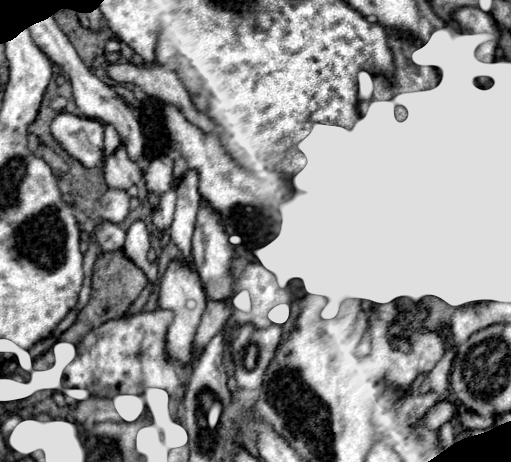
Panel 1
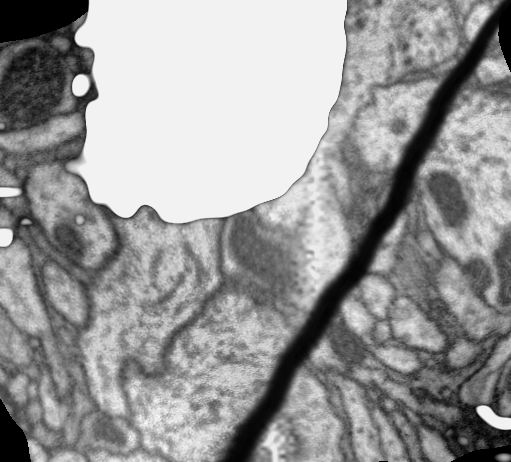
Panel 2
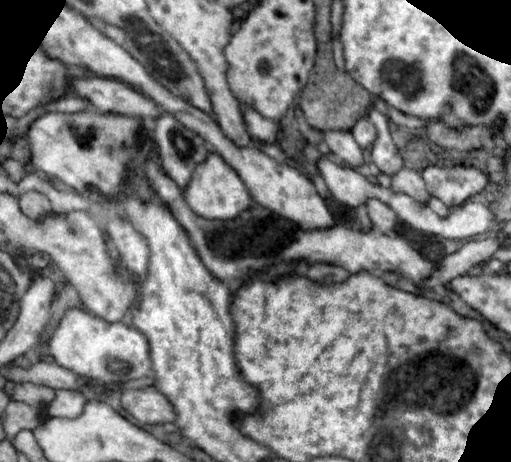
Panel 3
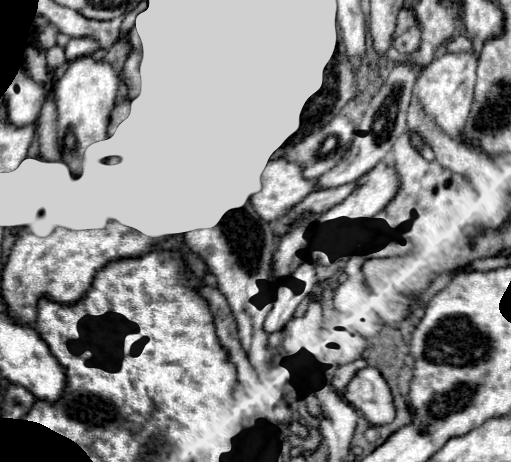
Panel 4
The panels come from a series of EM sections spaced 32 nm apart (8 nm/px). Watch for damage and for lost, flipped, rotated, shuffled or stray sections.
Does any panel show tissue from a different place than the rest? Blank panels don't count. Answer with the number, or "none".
none

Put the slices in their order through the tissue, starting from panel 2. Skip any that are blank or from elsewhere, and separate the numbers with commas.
2, 3, 1, 4

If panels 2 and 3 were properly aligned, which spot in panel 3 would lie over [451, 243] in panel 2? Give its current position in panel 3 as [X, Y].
[418, 105]

